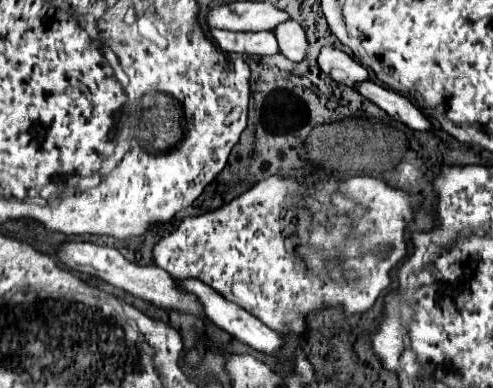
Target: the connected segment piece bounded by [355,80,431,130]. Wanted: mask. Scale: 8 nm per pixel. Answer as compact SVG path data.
M373 80L357 82L355 90L361 96L365 96L367 100L371 100L373 104L381 106L389 116L393 116L395 120L407 124L413 130L429 130L431 128L429 120L421 114L421 110L417 106L413 106L405 96L397 94L395 90L383 88L383 86L375 84Z

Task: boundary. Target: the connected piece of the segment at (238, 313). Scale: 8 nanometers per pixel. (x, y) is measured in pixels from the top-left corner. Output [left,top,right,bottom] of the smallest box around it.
[175,278,281,354]

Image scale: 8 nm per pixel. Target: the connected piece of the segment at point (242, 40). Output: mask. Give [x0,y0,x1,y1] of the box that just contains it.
[211,28,277,54]

